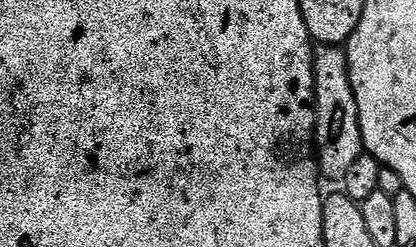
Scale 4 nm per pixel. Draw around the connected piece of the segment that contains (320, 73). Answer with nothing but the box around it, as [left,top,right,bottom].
[313,46,363,180]

